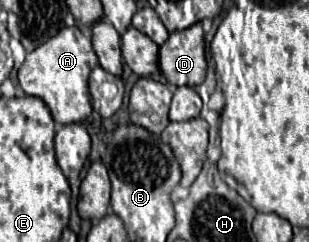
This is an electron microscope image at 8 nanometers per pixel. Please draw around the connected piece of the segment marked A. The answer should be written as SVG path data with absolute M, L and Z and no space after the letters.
M72 26L72 28L64 28L48 42L26 54L26 60L18 70L18 82L28 96L38 96L46 102L46 106L52 112L52 118L58 124L62 126L74 124L86 120L92 114L88 76L96 66L98 66L98 58L92 48L92 38L88 30L80 30L78 26Z

